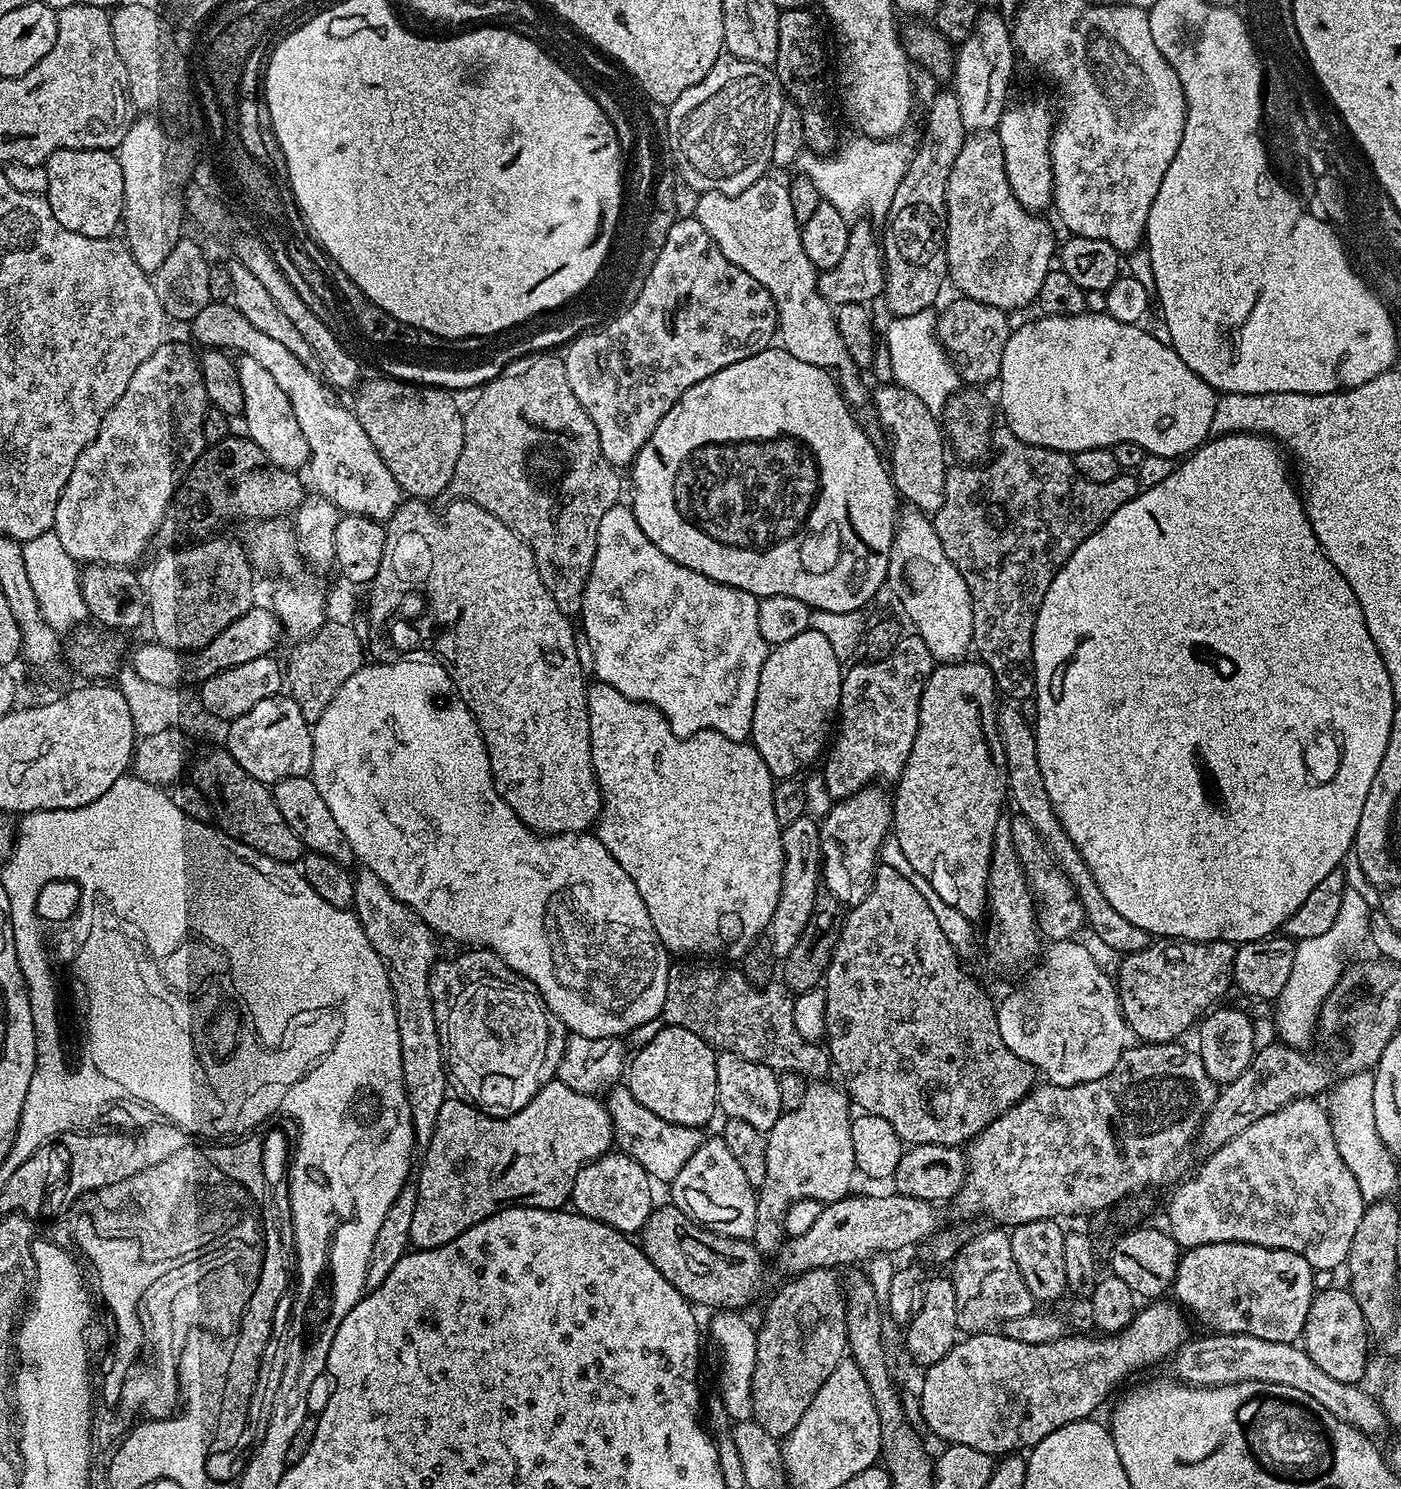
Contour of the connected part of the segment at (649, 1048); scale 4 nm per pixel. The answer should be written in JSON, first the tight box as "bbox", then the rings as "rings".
{"bbox":[626,1027,718,1129],"rings":[[[661,1027],[661,1032],[637,1054],[631,1057],[626,1068],[626,1087],[630,1094],[646,1110],[658,1114],[658,1118],[666,1118],[666,1122],[678,1126],[690,1126],[691,1128],[703,1129],[704,1124],[712,1120],[712,1115],[717,1115],[718,1105],[716,1102],[716,1087],[718,1086],[718,1070],[716,1069],[717,1053],[698,1034],[690,1034],[685,1028]]]}

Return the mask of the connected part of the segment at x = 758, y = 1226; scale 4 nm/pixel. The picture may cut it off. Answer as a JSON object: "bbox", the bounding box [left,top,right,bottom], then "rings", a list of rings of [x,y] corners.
{"bbox":[752,1082,857,1254],"rings":[[[828,1082],[809,1083],[806,1098],[798,1110],[781,1112],[778,1122],[766,1133],[766,1182],[758,1190],[756,1198],[756,1213],[754,1214],[754,1234],[752,1243],[762,1254],[775,1254],[780,1251],[780,1245],[786,1239],[784,1223],[786,1210],[794,1206],[794,1202],[803,1200],[819,1200],[821,1205],[840,1200],[853,1191],[852,1175],[857,1175],[854,1160],[853,1143],[851,1142],[851,1124],[853,1113],[848,1113],[850,1101],[843,1089]]]}

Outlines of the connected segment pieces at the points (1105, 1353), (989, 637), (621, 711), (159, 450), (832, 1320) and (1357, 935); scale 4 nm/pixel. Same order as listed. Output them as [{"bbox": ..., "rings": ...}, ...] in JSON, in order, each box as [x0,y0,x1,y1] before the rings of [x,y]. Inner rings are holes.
[{"bbox":[920,1298,1190,1458],"rings":[[[1157,1298],[1143,1306],[1145,1308],[1141,1312],[1139,1309],[1121,1332],[1101,1335],[1101,1340],[1064,1334],[1054,1341],[1031,1344],[1025,1338],[1015,1340],[1012,1336],[1003,1336],[1000,1330],[974,1332],[957,1339],[946,1358],[927,1365],[925,1372],[928,1373],[920,1384],[920,1416],[925,1426],[944,1440],[945,1445],[974,1446],[974,1450],[982,1450],[982,1454],[1003,1458],[1031,1450],[1046,1434],[1054,1434],[1054,1430],[1070,1426],[1070,1422],[1089,1419],[1095,1413],[1092,1411],[1107,1398],[1108,1391],[1130,1372],[1165,1357],[1165,1360],[1172,1358],[1190,1339],[1189,1317],[1179,1304],[1168,1298]]]},{"bbox":[931,426,1137,701],"rings":[[[1007,426],[993,427],[992,440],[988,443],[987,455],[981,464],[960,462],[949,467],[946,494],[942,498],[942,506],[931,517],[931,522],[934,527],[940,524],[938,539],[942,549],[952,548],[952,544],[956,544],[956,552],[960,552],[960,560],[956,560],[952,552],[946,553],[946,557],[958,568],[969,586],[973,600],[972,648],[980,663],[986,665],[996,677],[997,689],[1003,695],[1005,692],[1009,701],[1031,701],[1036,691],[1032,639],[1035,617],[1042,606],[1042,598],[1046,598],[1050,582],[1070,554],[1074,554],[1077,546],[1090,538],[1090,534],[1097,532],[1108,521],[1110,514],[1118,510],[1118,506],[1126,506],[1126,502],[1133,500],[1137,491],[1135,475],[1121,474],[1110,482],[1095,484],[1078,474],[1069,453],[1022,442],[1022,438],[1018,438]],[[1011,604],[1016,608],[1024,608],[1028,604],[1028,617],[1025,620],[1007,620],[1004,616],[1011,614]]]},{"bbox":[588,682,784,958],"rings":[[[596,682],[589,687],[588,713],[592,765],[596,771],[602,801],[594,834],[600,839],[602,846],[610,850],[614,862],[618,862],[618,866],[622,866],[622,870],[626,870],[626,874],[630,874],[630,878],[638,886],[638,894],[642,894],[642,902],[646,902],[646,910],[650,914],[650,922],[654,922],[658,938],[669,953],[689,952],[692,955],[689,957],[692,958],[712,958],[708,956],[716,956],[719,952],[743,953],[753,943],[751,940],[759,932],[761,935],[777,915],[776,907],[782,904],[784,890],[784,855],[780,837],[782,825],[778,818],[774,818],[774,777],[766,762],[762,762],[762,754],[758,754],[751,742],[737,742],[714,730],[702,730],[693,736],[676,736],[674,730],[670,730],[668,719],[654,706],[626,698],[626,694],[618,694],[618,690],[614,690],[614,686],[609,684]]]},{"bbox":[52,342,210,565],"rings":[[[165,342],[134,370],[134,378],[126,385],[122,398],[105,414],[98,434],[74,462],[70,478],[58,498],[52,528],[58,534],[66,554],[81,565],[135,565],[144,547],[155,537],[164,512],[176,494],[176,485],[184,477],[206,447],[202,426],[210,405],[206,386],[202,386],[199,359],[184,344]]]},{"bbox":[752,1268,848,1436],"rings":[[[811,1268],[798,1276],[791,1277],[780,1288],[780,1293],[768,1304],[764,1321],[756,1328],[756,1361],[752,1375],[752,1415],[758,1426],[772,1436],[789,1436],[798,1426],[802,1414],[806,1414],[814,1394],[822,1390],[822,1382],[834,1374],[834,1366],[845,1359],[848,1352],[846,1338],[846,1306],[844,1284],[830,1268]]]},{"bbox":[1274,886,1370,1049],"rings":[[[1352,886],[1345,887],[1342,904],[1338,906],[1338,918],[1334,918],[1334,926],[1326,930],[1326,934],[1318,934],[1318,938],[1306,938],[1296,944],[1294,964],[1290,966],[1290,978],[1286,978],[1286,986],[1282,986],[1279,996],[1274,1001],[1276,1007],[1276,1032],[1281,1041],[1290,1048],[1307,1049],[1308,1035],[1316,1030],[1316,1018],[1320,1015],[1320,1007],[1330,990],[1344,973],[1344,940],[1364,940],[1368,933],[1368,917],[1370,905],[1368,900]]]}]

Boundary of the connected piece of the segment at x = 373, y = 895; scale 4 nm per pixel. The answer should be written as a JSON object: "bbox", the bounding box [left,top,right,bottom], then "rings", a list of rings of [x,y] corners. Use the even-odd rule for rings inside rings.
{"bbox":[352,867,450,1150],"rings":[[[361,867],[354,876],[354,898],[352,908],[360,920],[364,931],[363,936],[370,938],[370,946],[378,954],[378,958],[385,966],[389,984],[393,992],[394,1010],[397,1012],[398,1035],[401,1043],[402,1082],[406,1090],[406,1098],[410,1102],[410,1118],[416,1135],[416,1147],[423,1150],[428,1147],[430,1138],[434,1134],[434,1126],[438,1122],[438,1110],[442,1110],[442,1102],[449,1099],[450,1087],[448,1073],[445,1069],[444,1052],[440,1048],[438,1026],[434,1022],[434,1006],[430,994],[430,978],[432,970],[437,963],[436,943],[437,937],[430,926],[418,918],[418,914],[408,904],[398,902],[394,894],[369,868]]]}

